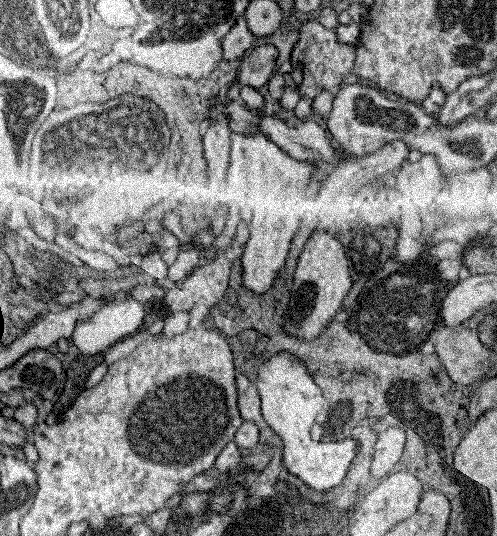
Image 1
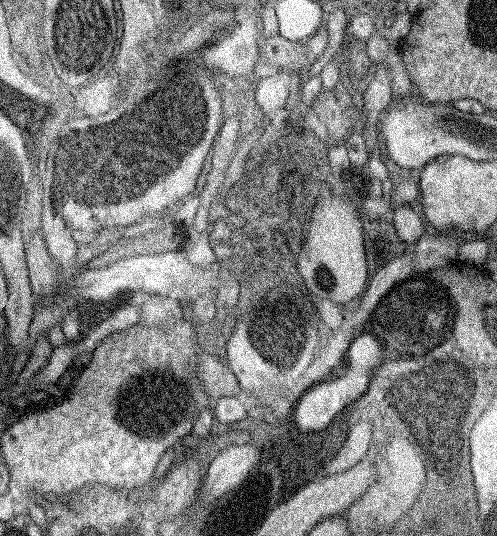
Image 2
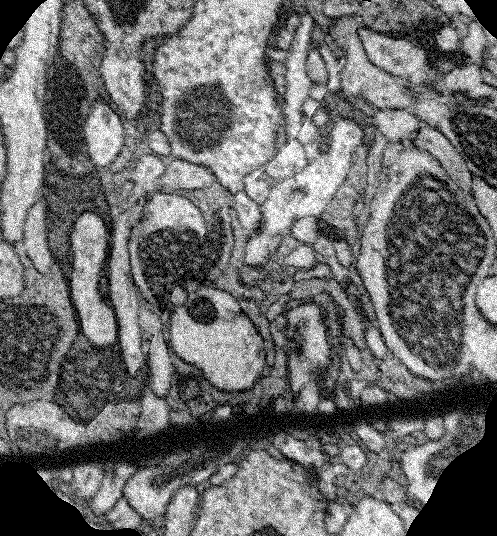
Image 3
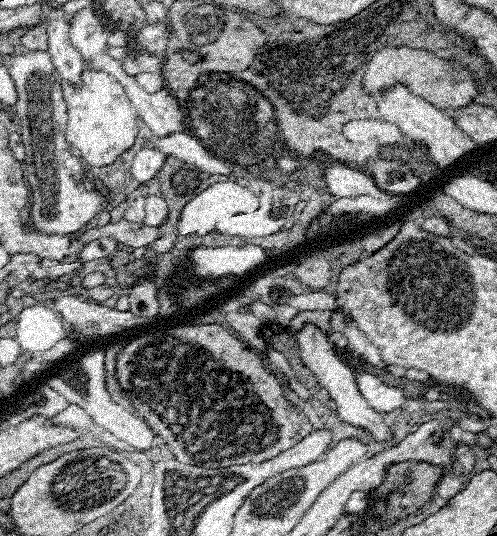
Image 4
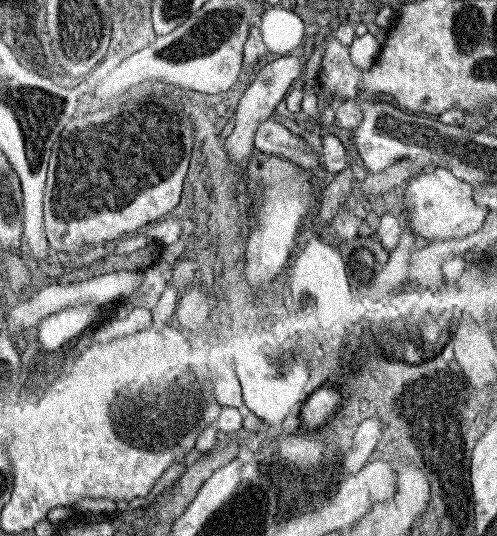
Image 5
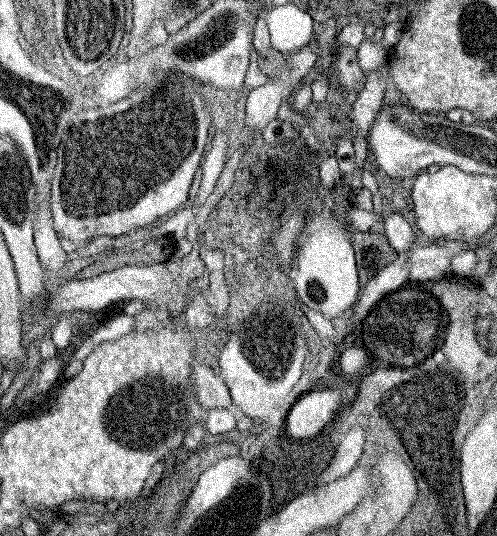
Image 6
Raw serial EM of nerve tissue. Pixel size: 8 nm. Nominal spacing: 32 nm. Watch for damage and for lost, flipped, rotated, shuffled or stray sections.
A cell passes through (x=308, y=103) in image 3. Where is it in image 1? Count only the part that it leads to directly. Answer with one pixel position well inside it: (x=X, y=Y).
(x=123, y=319)

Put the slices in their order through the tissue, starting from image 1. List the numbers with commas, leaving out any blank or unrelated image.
1, 5, 4, 6, 2, 3

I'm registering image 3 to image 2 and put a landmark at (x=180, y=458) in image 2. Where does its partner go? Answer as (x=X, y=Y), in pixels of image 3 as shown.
(x=144, y=102)

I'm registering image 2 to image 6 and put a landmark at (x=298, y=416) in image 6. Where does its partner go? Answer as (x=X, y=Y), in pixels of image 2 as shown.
(x=307, y=405)

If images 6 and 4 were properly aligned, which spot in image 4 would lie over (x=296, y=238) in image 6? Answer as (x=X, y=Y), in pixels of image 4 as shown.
(x=235, y=250)

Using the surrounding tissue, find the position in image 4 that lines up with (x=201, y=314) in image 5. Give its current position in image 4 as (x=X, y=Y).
(x=311, y=262)

